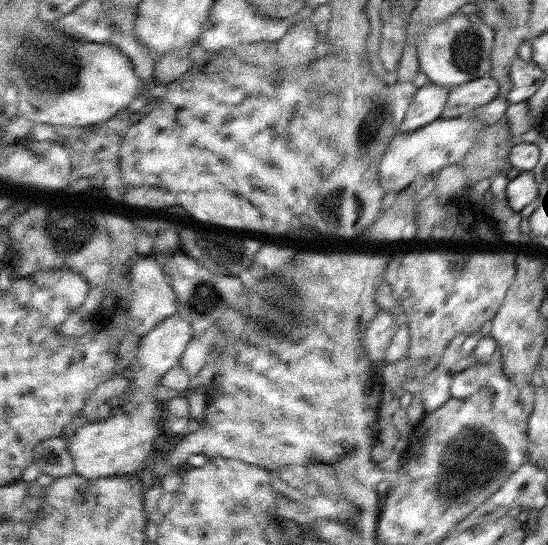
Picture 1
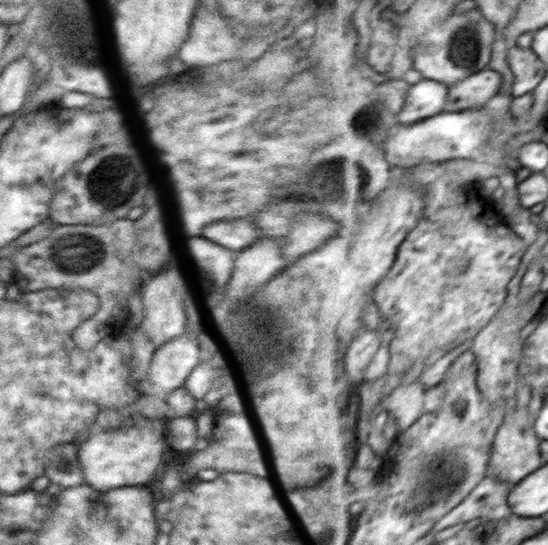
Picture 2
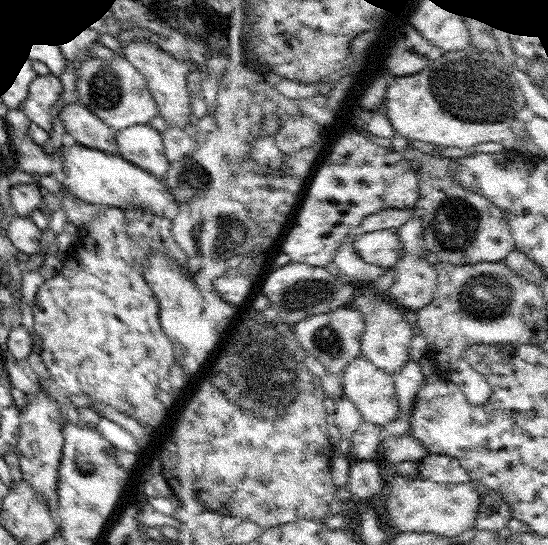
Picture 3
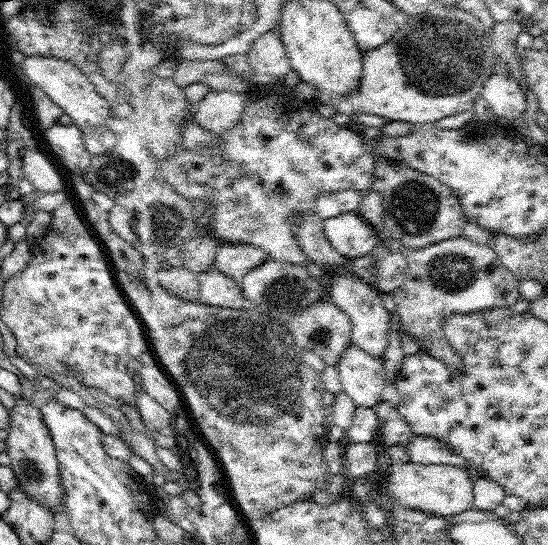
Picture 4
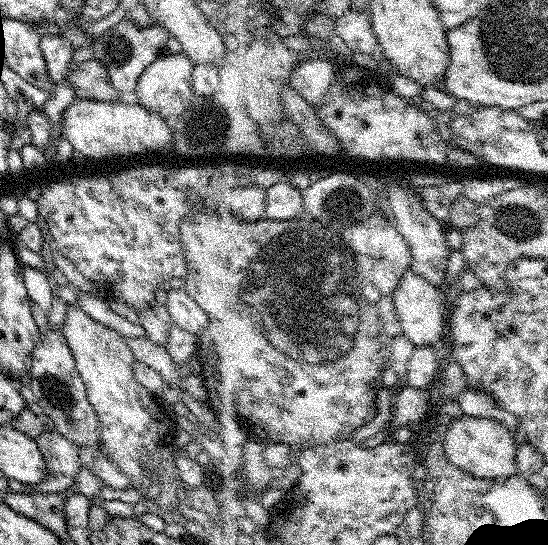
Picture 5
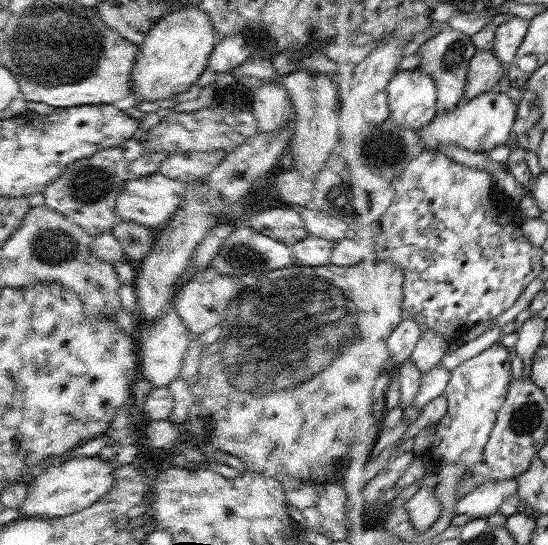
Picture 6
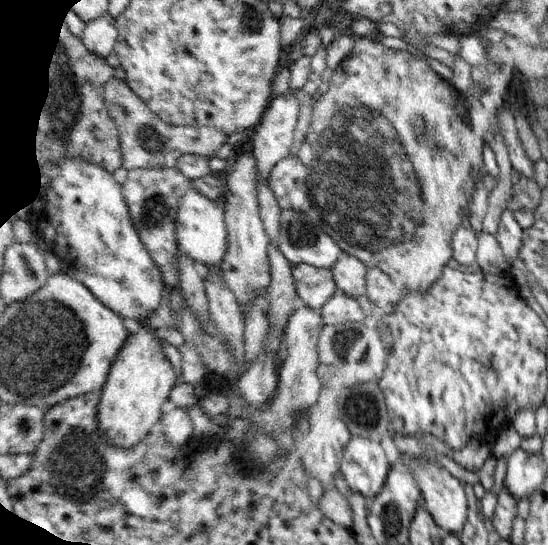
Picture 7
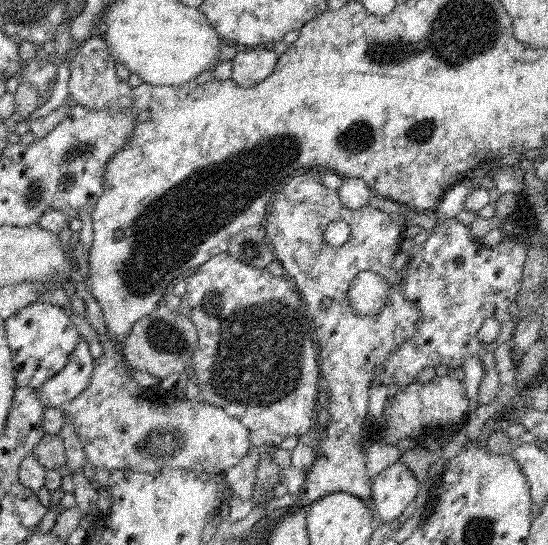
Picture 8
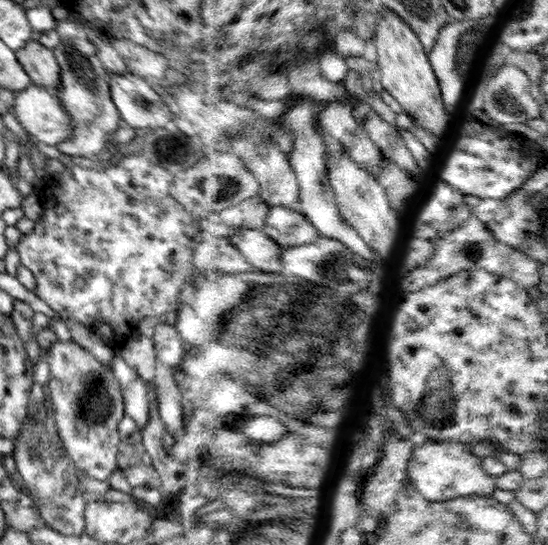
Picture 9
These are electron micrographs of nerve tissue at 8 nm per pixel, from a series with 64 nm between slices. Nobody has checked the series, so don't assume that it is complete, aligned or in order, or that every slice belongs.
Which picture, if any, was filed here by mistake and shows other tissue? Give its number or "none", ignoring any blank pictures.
8

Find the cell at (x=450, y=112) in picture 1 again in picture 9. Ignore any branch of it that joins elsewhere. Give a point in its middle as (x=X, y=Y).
(x=38, y=61)

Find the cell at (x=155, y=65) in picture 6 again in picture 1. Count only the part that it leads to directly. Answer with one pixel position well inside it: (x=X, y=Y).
(x=167, y=16)

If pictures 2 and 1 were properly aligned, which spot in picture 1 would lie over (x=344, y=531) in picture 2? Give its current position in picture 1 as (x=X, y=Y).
(x=373, y=511)

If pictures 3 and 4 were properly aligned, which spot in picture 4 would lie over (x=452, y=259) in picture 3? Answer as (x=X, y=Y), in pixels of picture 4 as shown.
(x=417, y=240)

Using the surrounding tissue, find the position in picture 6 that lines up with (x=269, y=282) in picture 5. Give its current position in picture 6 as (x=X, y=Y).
(x=324, y=309)

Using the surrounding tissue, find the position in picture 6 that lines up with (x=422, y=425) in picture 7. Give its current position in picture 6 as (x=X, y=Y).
(x=448, y=171)

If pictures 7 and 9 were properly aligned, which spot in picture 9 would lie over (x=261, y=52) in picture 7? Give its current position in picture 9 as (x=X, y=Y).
(x=411, y=389)

